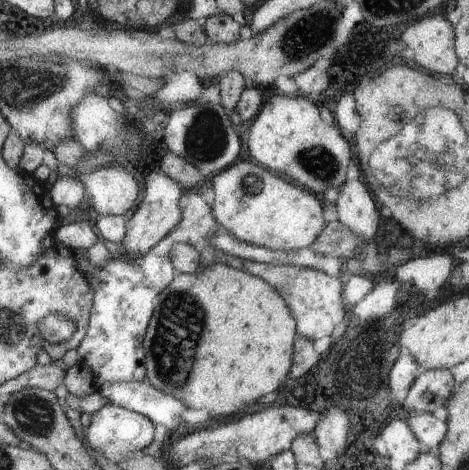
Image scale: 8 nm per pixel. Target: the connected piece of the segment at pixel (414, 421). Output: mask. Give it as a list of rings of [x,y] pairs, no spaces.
[[[413,413],[409,425],[419,444],[428,448],[438,448],[447,433],[447,421],[441,421],[432,413]]]

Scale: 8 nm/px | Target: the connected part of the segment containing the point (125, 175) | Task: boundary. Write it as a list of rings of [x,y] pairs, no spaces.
[[[99,167],[75,177],[84,184],[89,205],[100,216],[126,214],[140,194],[138,181],[122,167]]]

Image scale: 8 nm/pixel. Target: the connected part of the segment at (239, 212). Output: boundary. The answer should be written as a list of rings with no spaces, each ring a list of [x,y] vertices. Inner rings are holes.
[[[238,162],[213,175],[208,184],[214,191],[212,214],[222,229],[234,235],[240,242],[261,246],[273,251],[307,249],[314,244],[320,232],[326,228],[322,216],[323,199],[304,187],[290,184],[284,176],[277,175],[254,162]]]

